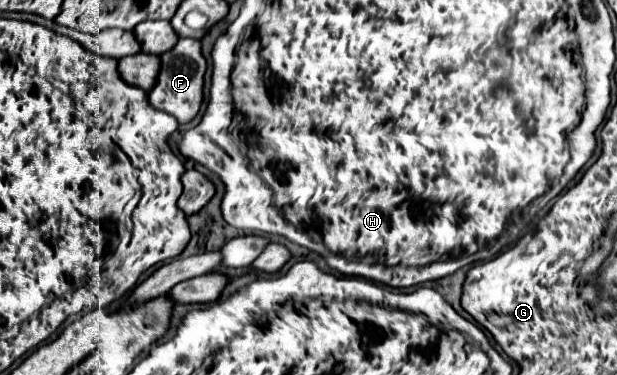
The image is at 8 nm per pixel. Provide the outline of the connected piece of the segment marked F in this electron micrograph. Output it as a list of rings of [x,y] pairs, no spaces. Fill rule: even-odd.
[[[180,39],[176,43],[176,47],[166,51],[164,55],[160,55],[160,59],[162,59],[162,71],[158,75],[158,83],[148,93],[150,103],[156,109],[174,115],[180,125],[186,125],[186,123],[190,123],[198,115],[202,99],[204,99],[202,89],[204,89],[206,59],[202,57],[200,41],[196,41],[196,39]]]

